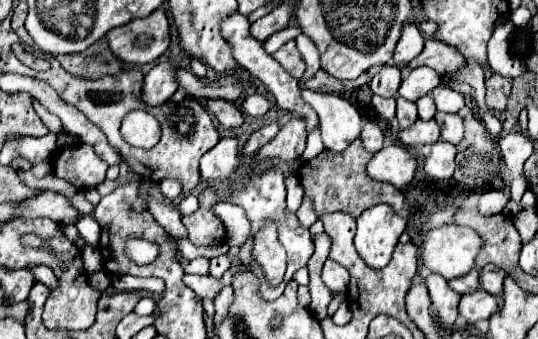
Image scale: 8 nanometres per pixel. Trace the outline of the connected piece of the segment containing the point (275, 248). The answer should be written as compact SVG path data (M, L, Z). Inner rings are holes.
M266 226L253 235L252 256L264 268L264 274L272 286L280 284L286 272L286 252L282 244L278 244L276 228Z

